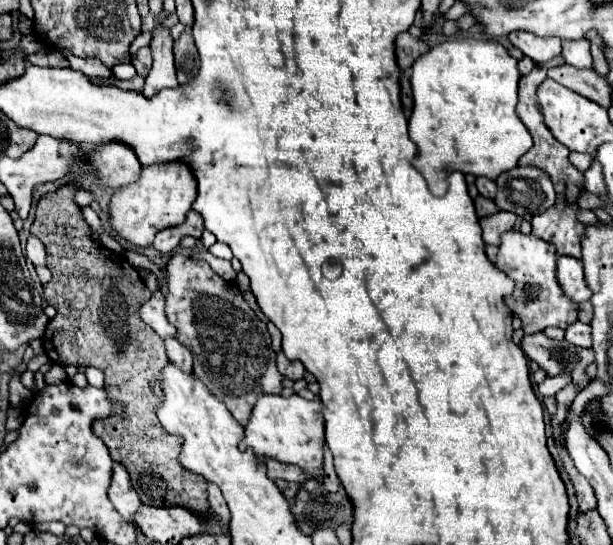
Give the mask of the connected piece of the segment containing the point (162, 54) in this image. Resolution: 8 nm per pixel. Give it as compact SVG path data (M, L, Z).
M155 30L151 40L153 52L153 68L145 78L143 96L153 98L163 88L177 88L175 62L173 62L173 38L169 30Z

